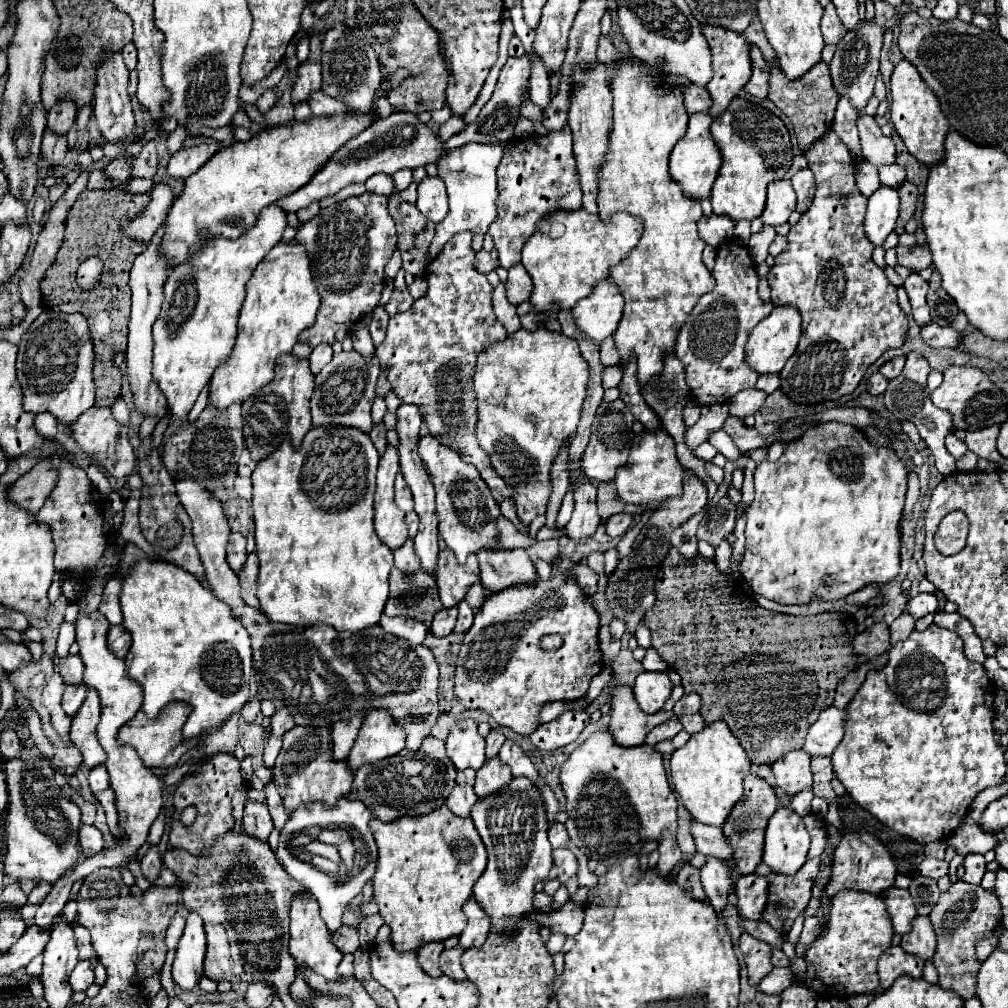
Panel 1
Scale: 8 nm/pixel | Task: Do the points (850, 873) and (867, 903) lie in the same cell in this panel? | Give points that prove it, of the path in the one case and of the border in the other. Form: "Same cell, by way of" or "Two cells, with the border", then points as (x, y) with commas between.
Two cells, with the border (829, 897), (835, 896), (838, 892), (851, 889), (870, 892), (870, 894), (881, 895)

